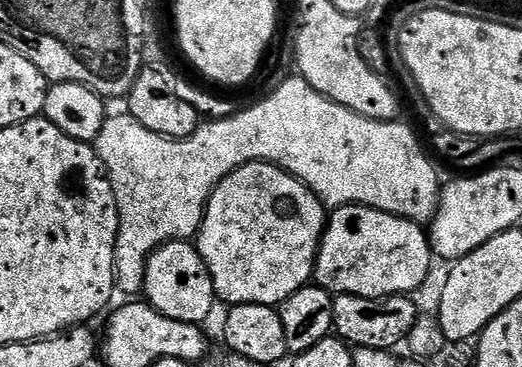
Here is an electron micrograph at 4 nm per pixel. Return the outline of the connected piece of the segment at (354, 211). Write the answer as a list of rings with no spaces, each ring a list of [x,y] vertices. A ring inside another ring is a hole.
[[[345,204],[327,217],[320,254],[316,258],[314,280],[336,296],[407,296],[415,293],[428,276],[434,255],[430,236],[419,223],[367,208],[364,204]]]

